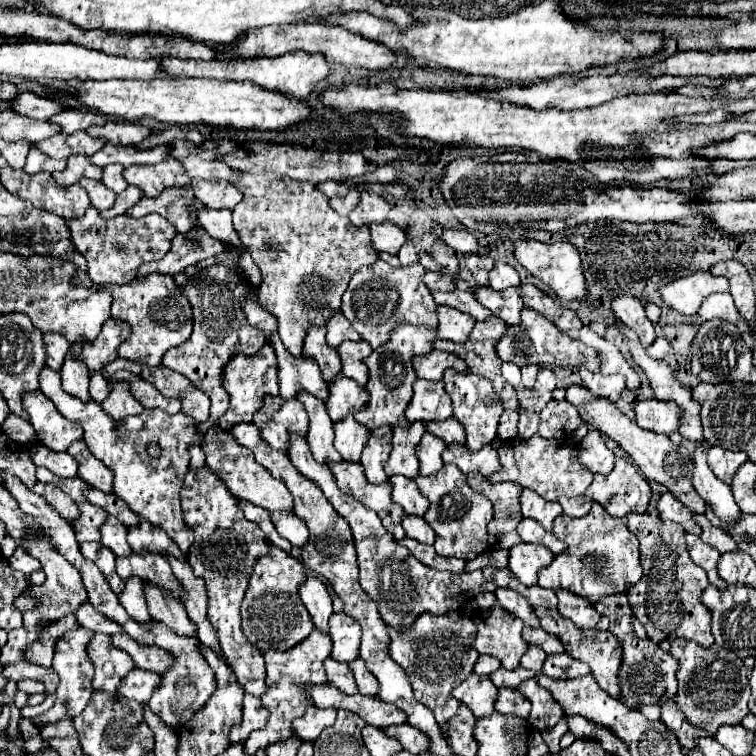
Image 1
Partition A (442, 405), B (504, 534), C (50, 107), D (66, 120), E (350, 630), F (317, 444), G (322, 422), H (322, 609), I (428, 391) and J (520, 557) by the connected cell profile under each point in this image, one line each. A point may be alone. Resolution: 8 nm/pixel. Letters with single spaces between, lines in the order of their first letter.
A I
B
C
D
E
F G
H
J

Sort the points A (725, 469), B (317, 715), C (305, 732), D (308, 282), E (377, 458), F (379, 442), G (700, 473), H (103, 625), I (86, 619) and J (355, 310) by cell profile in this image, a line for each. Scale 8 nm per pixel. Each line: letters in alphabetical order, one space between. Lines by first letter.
A
B C
D
E F
G
H I
J

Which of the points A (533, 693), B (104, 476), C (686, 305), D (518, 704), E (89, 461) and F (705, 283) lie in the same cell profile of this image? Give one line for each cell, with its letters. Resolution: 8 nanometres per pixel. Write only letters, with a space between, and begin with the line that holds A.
A
B E
C F
D

